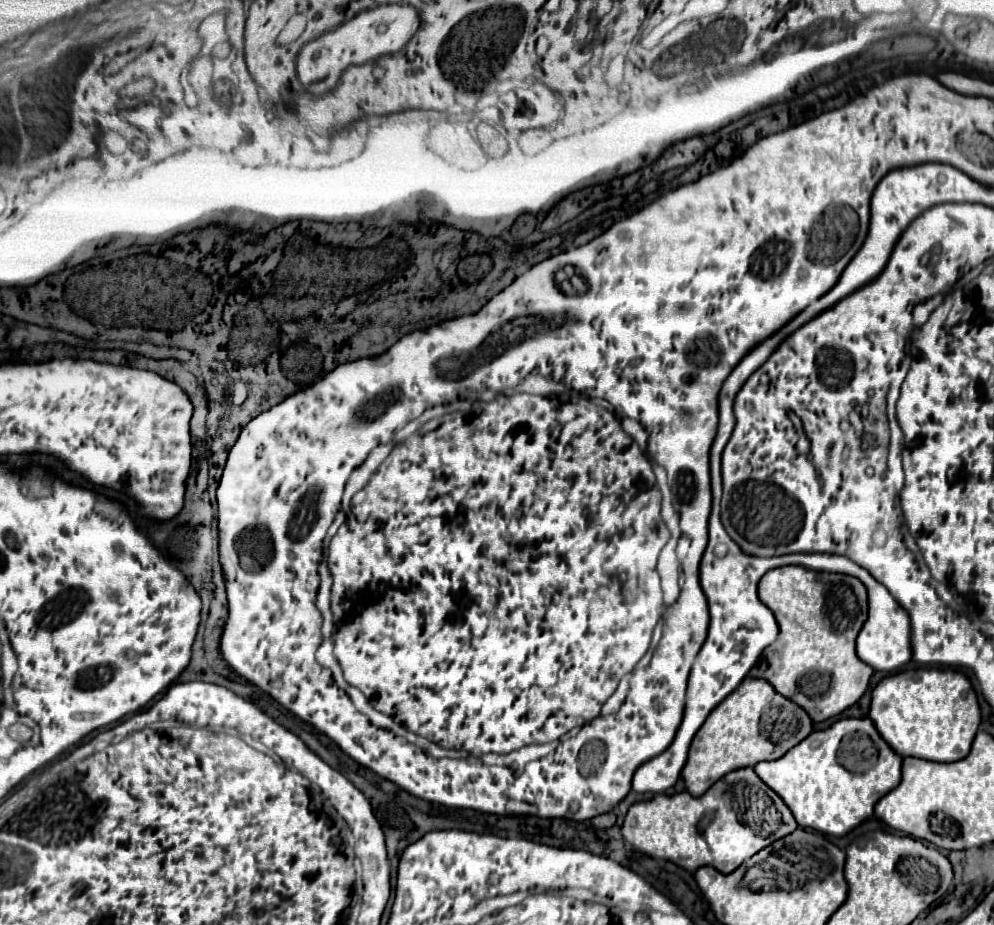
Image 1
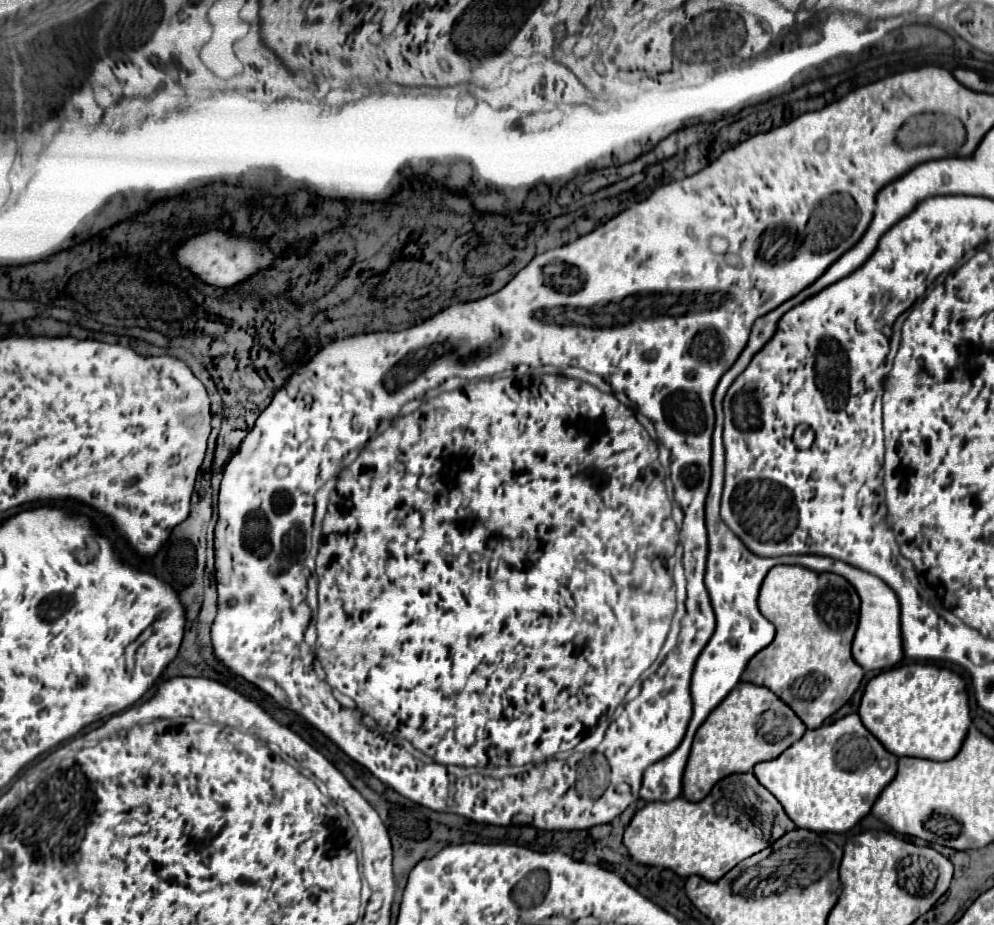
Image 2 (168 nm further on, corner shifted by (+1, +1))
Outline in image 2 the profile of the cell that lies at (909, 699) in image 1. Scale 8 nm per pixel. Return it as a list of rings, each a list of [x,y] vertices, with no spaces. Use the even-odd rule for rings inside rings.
[[[904,663],[872,677],[864,689],[858,715],[864,727],[896,757],[922,757],[932,761],[948,761],[956,757],[970,727],[970,707],[964,681],[954,671],[930,663]]]

